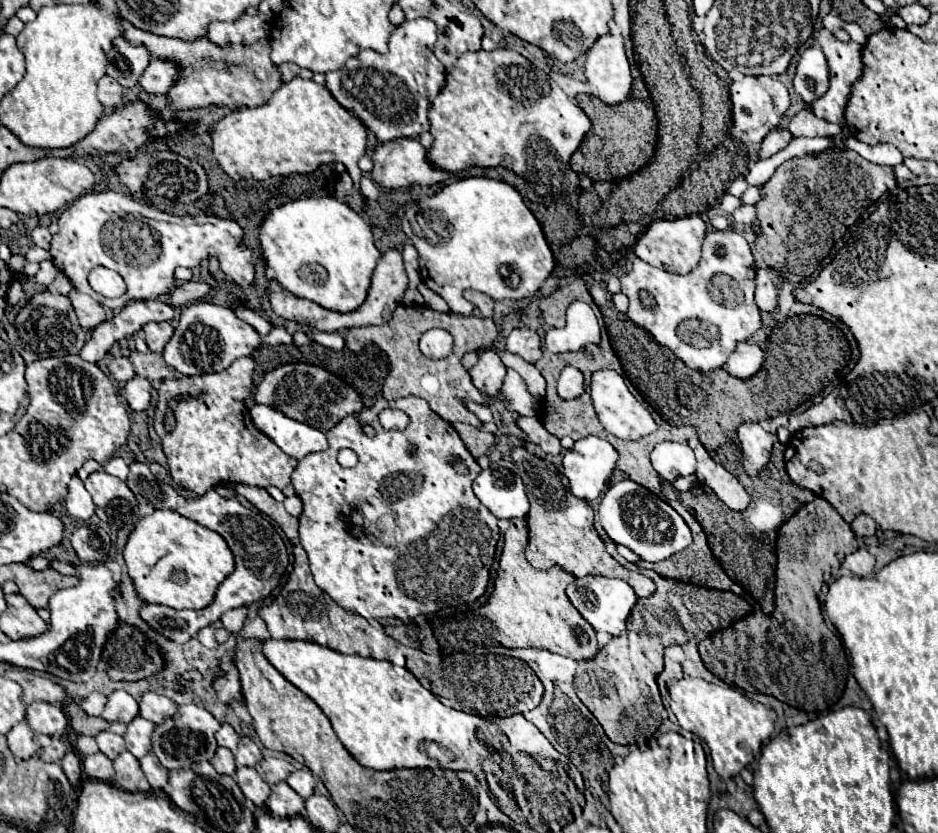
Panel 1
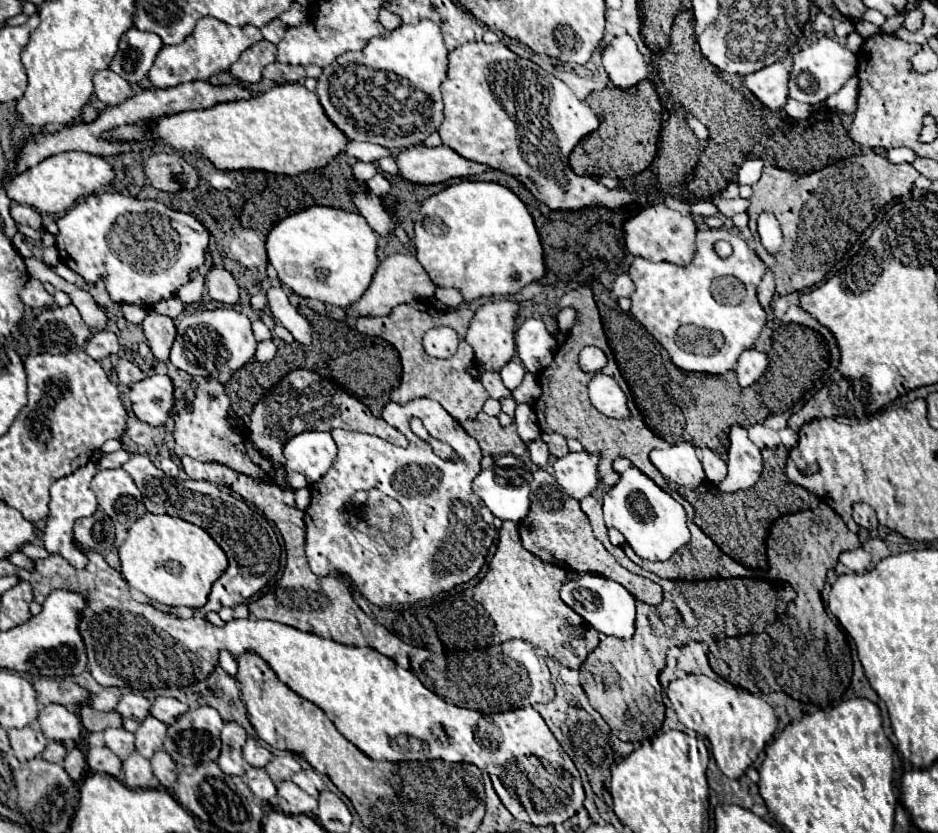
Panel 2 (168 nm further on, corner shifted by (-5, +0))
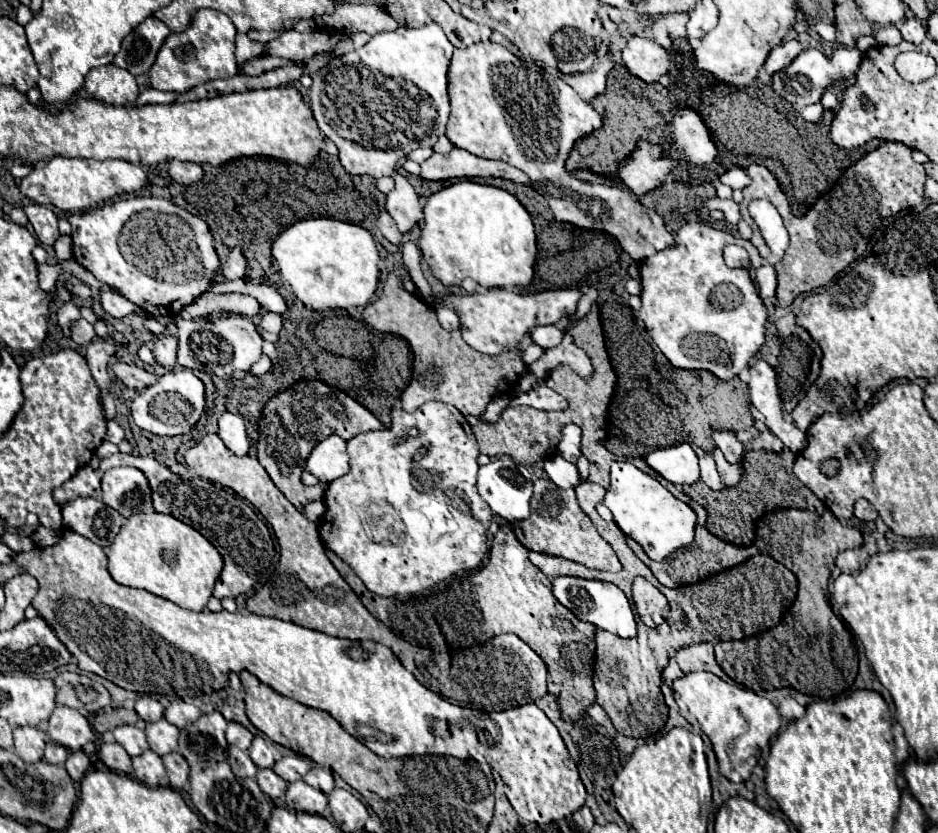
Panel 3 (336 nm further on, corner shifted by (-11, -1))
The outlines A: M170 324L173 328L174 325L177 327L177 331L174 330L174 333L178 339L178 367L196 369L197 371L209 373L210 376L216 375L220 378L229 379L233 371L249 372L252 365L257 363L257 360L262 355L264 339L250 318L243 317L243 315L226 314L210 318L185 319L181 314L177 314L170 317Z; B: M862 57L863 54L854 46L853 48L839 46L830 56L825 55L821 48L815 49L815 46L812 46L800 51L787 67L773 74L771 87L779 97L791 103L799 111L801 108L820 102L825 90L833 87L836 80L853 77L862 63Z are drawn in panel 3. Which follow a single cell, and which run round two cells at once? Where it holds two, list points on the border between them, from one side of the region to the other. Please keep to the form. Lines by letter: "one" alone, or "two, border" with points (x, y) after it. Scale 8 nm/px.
A: one
B: one

